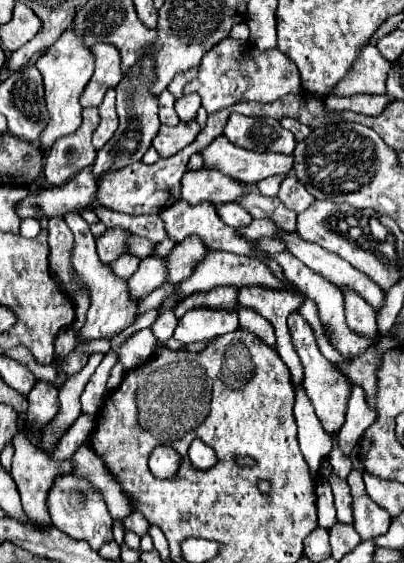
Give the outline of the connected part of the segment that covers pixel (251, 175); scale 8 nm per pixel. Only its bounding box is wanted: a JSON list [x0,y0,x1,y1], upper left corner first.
[201,135,293,183]

